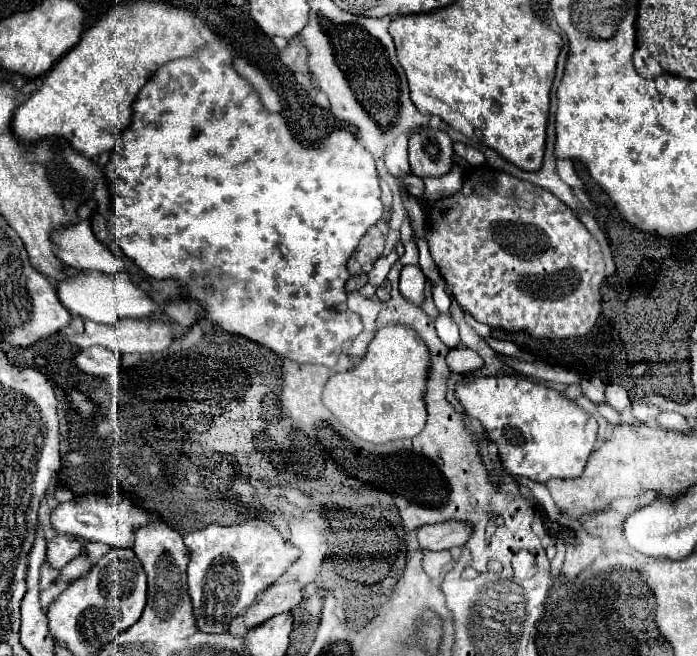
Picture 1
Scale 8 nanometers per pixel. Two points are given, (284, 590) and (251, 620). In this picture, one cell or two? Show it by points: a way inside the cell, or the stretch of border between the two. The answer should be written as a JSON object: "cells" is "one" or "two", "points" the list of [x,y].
{"cells":"one","points":[[269,608]]}

